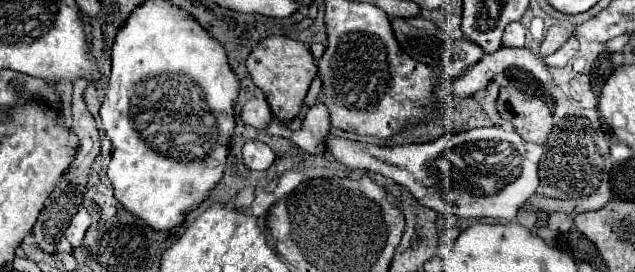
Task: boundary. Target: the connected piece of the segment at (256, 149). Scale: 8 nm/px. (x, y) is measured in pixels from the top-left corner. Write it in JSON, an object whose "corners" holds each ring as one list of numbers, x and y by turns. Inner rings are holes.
{"corners":[[251,140,243,146,243,162,249,170,263,172,273,164,273,160,275,160,273,150,259,140]]}

